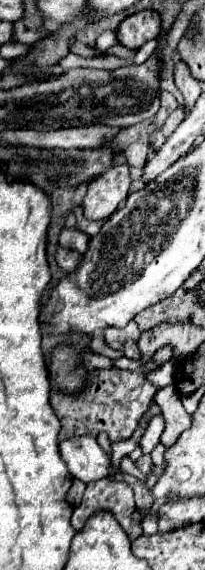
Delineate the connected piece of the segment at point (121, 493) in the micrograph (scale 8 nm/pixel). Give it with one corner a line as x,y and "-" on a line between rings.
100,479
96,483
86,485
84,499
80,507
76,507
72,513
72,527
80,531
84,523
88,521
88,517
92,517
98,511
108,511
122,525
128,539
134,541
142,535
140,521
132,519
134,509
136,509
134,493
126,483
118,483
112,479

